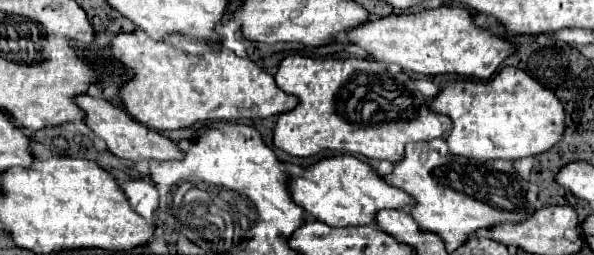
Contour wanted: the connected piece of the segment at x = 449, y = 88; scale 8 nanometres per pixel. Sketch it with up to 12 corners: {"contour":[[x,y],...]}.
{"contour":[[506,66],[452,80],[430,102],[452,118],[448,154],[518,160],[552,148],[564,108]]}

